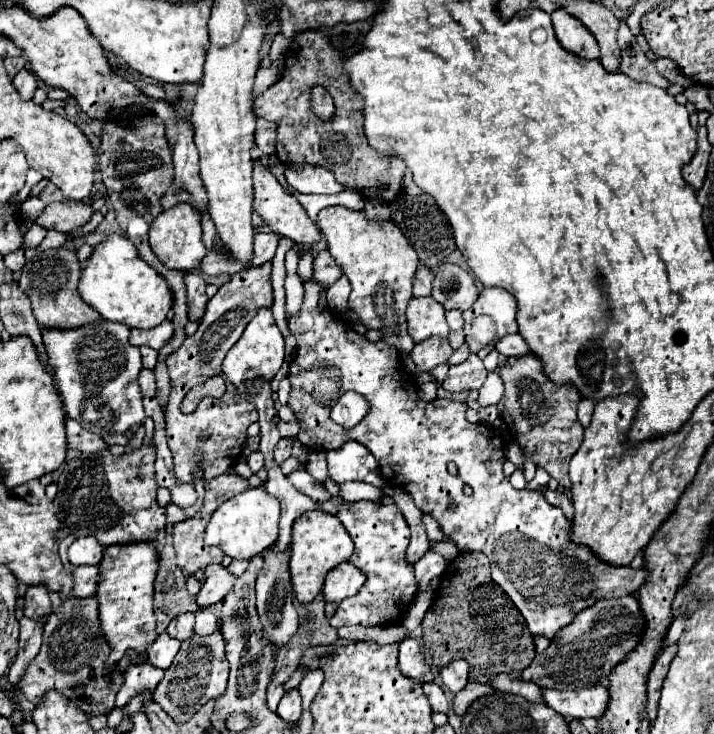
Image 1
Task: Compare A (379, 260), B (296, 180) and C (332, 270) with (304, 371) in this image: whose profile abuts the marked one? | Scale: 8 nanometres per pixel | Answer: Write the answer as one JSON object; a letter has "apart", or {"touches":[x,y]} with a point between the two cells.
{"A":{"touches":[393,346]},"B":"apart","C":{"touches":[319,295]}}

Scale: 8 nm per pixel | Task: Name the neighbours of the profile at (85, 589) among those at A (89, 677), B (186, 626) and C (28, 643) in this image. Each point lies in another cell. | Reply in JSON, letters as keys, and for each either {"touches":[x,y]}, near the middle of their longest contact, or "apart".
{"A":{"touches":[83,597]},"B":"apart","C":"apart"}

